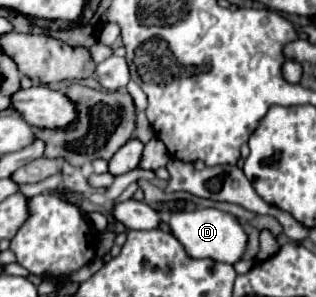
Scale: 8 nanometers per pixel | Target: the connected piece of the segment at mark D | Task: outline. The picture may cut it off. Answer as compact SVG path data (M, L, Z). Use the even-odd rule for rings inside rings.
M197 209L197 211L177 211L169 219L171 233L183 243L189 257L213 259L221 263L237 263L247 249L247 233L237 221L237 217L223 213L219 209Z

